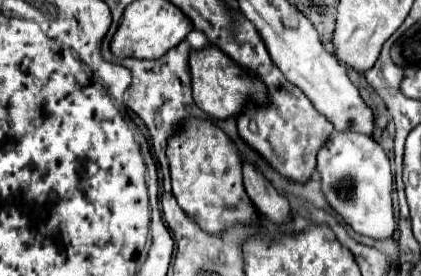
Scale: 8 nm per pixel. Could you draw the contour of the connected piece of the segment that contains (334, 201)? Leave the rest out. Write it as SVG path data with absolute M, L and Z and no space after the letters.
M335 133L329 139L329 145L325 145L317 155L317 173L321 175L325 201L355 233L375 241L393 237L393 173L389 157L373 137L363 133Z

